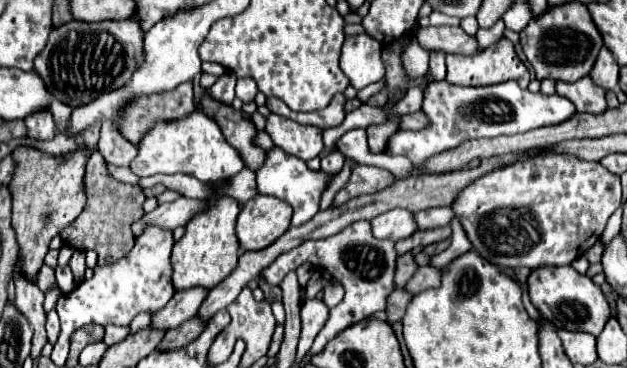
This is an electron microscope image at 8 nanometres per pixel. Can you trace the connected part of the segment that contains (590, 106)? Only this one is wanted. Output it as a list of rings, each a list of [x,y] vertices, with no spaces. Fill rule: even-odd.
[[[589,76],[579,78],[573,84],[559,82],[557,84],[557,94],[571,100],[577,108],[577,112],[589,112],[589,114],[601,114],[607,110],[605,102],[605,90],[593,84]]]

